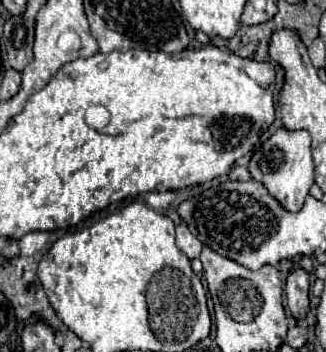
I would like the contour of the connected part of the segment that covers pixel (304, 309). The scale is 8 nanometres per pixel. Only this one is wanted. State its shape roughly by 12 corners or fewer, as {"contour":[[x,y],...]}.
{"contour":[[295,268],[287,282],[287,308],[293,318],[309,312],[309,274]]}

